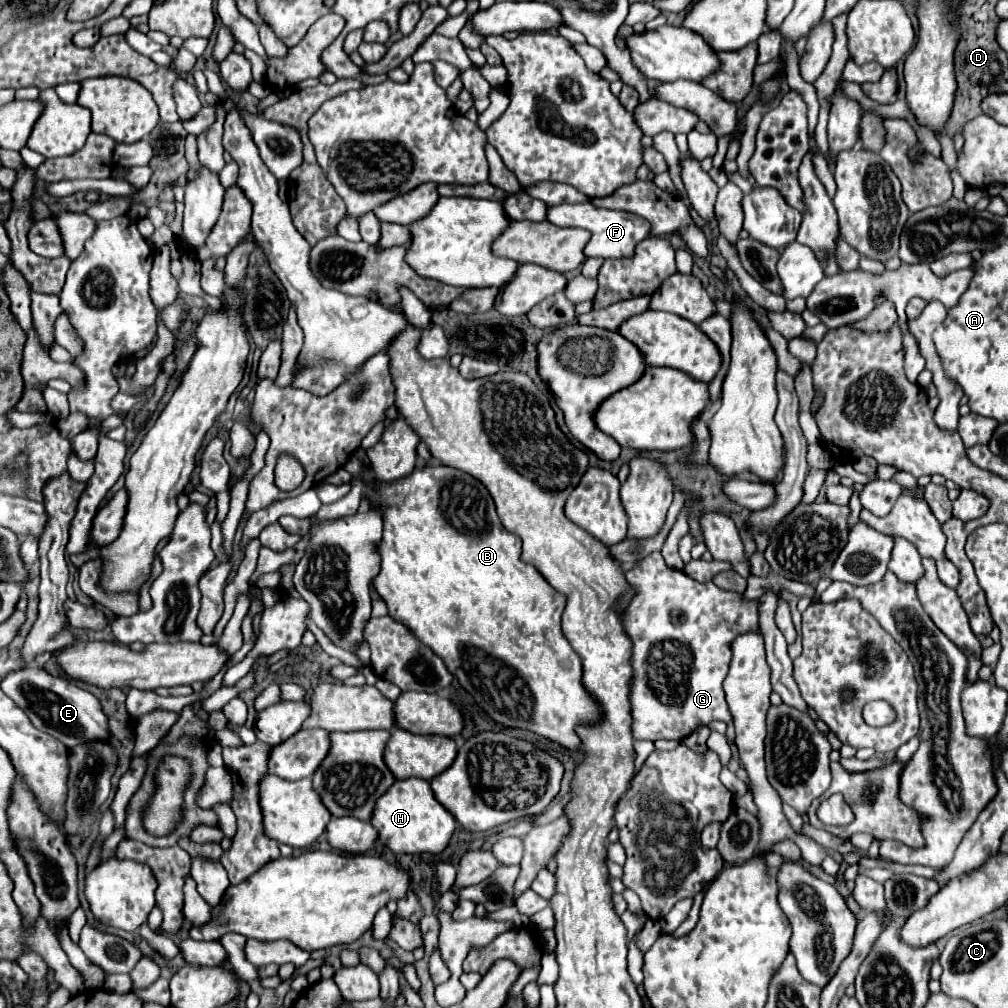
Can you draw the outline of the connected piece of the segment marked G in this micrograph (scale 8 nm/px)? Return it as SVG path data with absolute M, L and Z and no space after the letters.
M652 552L634 568L624 572L628 586L634 590L626 608L620 608L620 618L626 634L632 640L632 678L630 678L630 706L632 706L632 734L636 740L682 740L698 726L712 720L730 722L730 710L724 700L722 682L730 666L730 644L736 634L760 632L758 600L748 602L744 594L718 588L714 582L696 582L682 570L670 568L660 552Z

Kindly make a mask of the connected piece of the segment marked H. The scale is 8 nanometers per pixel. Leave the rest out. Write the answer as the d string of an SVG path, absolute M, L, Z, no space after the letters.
M422 778L396 780L378 798L370 824L376 828L378 840L394 854L420 854L420 852L438 854L448 846L450 836L456 828L454 816L434 798L430 782Z

